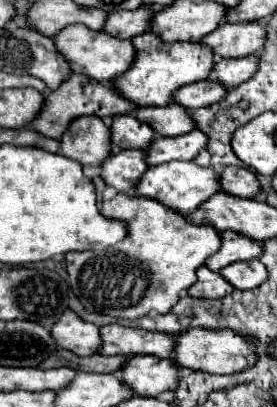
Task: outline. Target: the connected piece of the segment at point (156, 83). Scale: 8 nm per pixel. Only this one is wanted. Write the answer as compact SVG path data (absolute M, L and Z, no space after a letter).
M156 33L138 35L132 39L132 43L136 47L136 63L126 71L124 77L118 77L116 83L124 87L124 95L128 95L128 99L136 99L136 103L144 103L144 107L170 105L180 87L204 81L214 71L214 51L204 43L166 43Z

